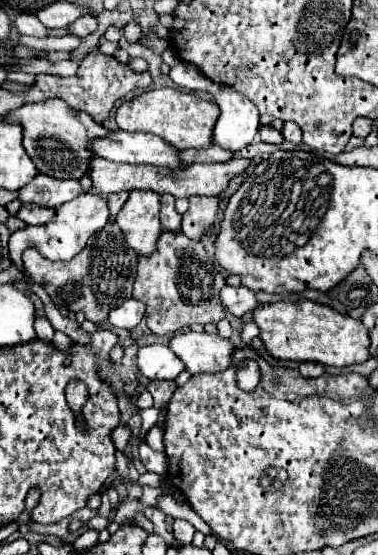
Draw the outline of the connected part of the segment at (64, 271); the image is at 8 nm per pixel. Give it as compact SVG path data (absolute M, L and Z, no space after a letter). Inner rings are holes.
M109 222L105 228L95 232L87 246L69 262L53 262L41 258L41 254L31 248L23 252L23 264L27 274L43 284L57 308L67 308L69 312L83 312L91 322L103 322L105 314L119 306L123 300L131 298L133 282L135 282L135 268L137 268L137 254L127 246L123 232L119 230L117 222Z

